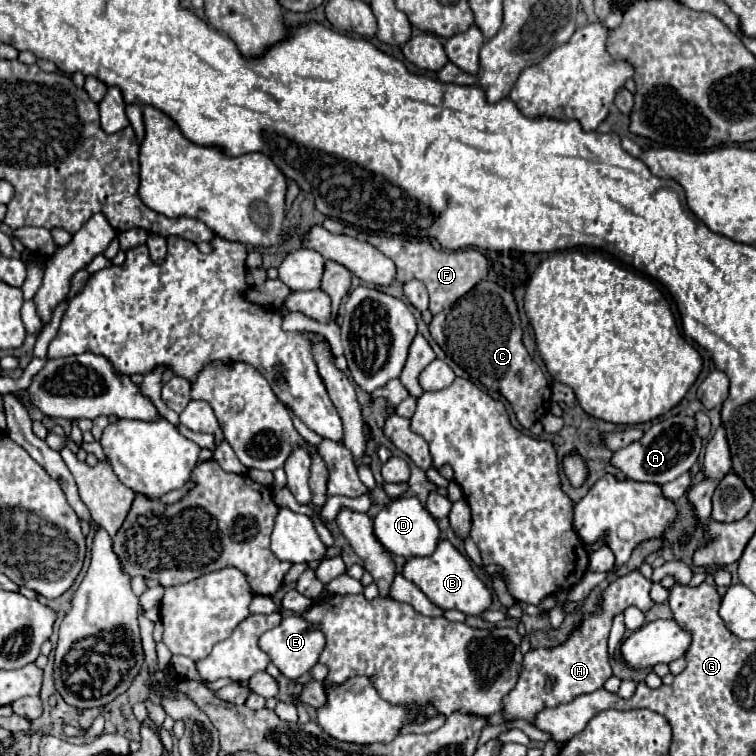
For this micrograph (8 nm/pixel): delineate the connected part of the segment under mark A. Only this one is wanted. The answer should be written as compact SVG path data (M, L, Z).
M670 416L656 424L652 424L642 440L616 450L612 464L620 468L620 472L636 482L654 482L654 484L666 484L676 480L680 474L688 472L694 462L698 460L698 454L702 450L702 438L696 432L696 420L692 416Z

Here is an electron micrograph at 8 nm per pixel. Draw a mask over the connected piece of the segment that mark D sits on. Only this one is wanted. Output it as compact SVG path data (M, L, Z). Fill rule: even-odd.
M396 498L390 504L386 504L374 518L374 534L388 552L404 558L430 556L440 540L440 528L436 520L418 502L418 498Z

